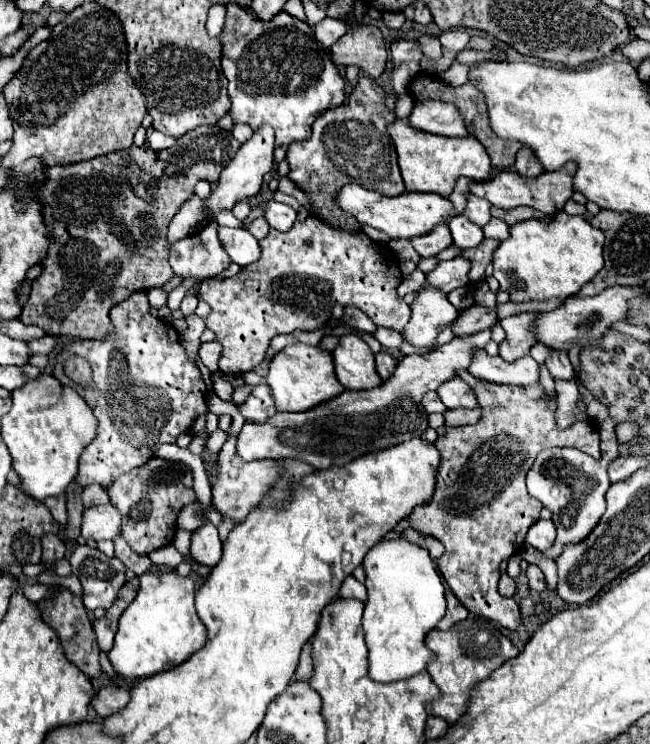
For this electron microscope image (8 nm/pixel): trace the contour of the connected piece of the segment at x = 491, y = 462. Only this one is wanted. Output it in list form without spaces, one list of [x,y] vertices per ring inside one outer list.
[[[458,371],[458,377],[476,389],[482,419],[476,425],[448,429],[444,437],[438,437],[436,447],[442,461],[434,497],[428,505],[416,507],[408,519],[414,529],[436,537],[446,547],[438,569],[462,605],[470,613],[514,631],[520,625],[520,609],[514,599],[498,593],[500,563],[520,551],[526,531],[542,511],[540,501],[528,495],[524,477],[546,447],[576,447],[600,459],[600,435],[586,415],[582,397],[578,399],[578,419],[568,429],[560,429],[554,421],[556,399],[548,397],[540,383],[534,387],[482,383],[468,371]]]

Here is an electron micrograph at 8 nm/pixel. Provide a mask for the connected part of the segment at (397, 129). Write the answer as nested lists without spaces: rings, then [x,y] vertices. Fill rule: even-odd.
[[[396,119],[390,123],[390,137],[394,147],[398,147],[398,167],[406,185],[406,191],[436,193],[448,197],[458,181],[458,177],[470,177],[476,181],[486,181],[490,177],[490,157],[478,139],[468,137],[440,137],[432,133],[422,133],[414,129],[406,119]]]

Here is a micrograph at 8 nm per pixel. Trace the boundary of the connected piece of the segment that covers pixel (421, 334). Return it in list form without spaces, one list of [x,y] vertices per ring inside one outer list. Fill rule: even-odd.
[[[436,287],[418,291],[412,307],[412,317],[406,325],[404,339],[416,347],[432,347],[436,335],[458,317],[456,307]]]

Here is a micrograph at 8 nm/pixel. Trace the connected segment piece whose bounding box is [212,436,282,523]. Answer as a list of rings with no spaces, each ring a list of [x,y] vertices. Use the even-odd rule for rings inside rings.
[[[229,436],[224,447],[220,449],[220,455],[218,455],[220,475],[218,475],[216,483],[212,485],[212,507],[218,513],[222,513],[222,517],[232,519],[234,523],[238,523],[240,519],[246,519],[246,515],[268,493],[272,483],[282,475],[282,467],[274,459],[262,459],[262,461],[250,461],[250,463],[238,459],[236,441],[236,437]]]

